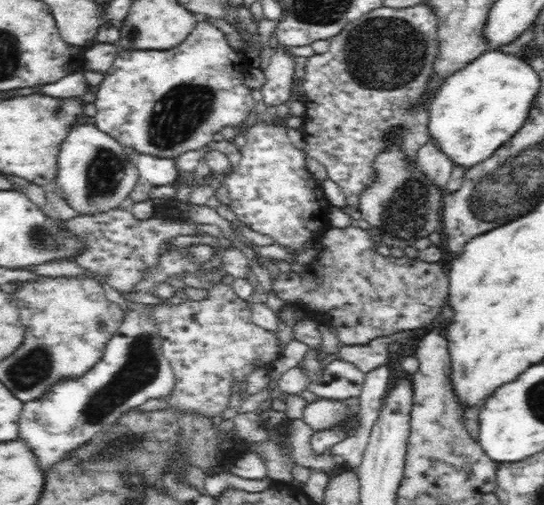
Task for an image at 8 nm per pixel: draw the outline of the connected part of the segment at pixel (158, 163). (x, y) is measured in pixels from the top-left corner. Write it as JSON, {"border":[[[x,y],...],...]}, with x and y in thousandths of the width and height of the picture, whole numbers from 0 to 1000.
{"border":[[[256,303],[246,321],[250,321],[256,349],[268,352],[281,368],[316,364],[327,349],[322,317],[314,313]]]}

